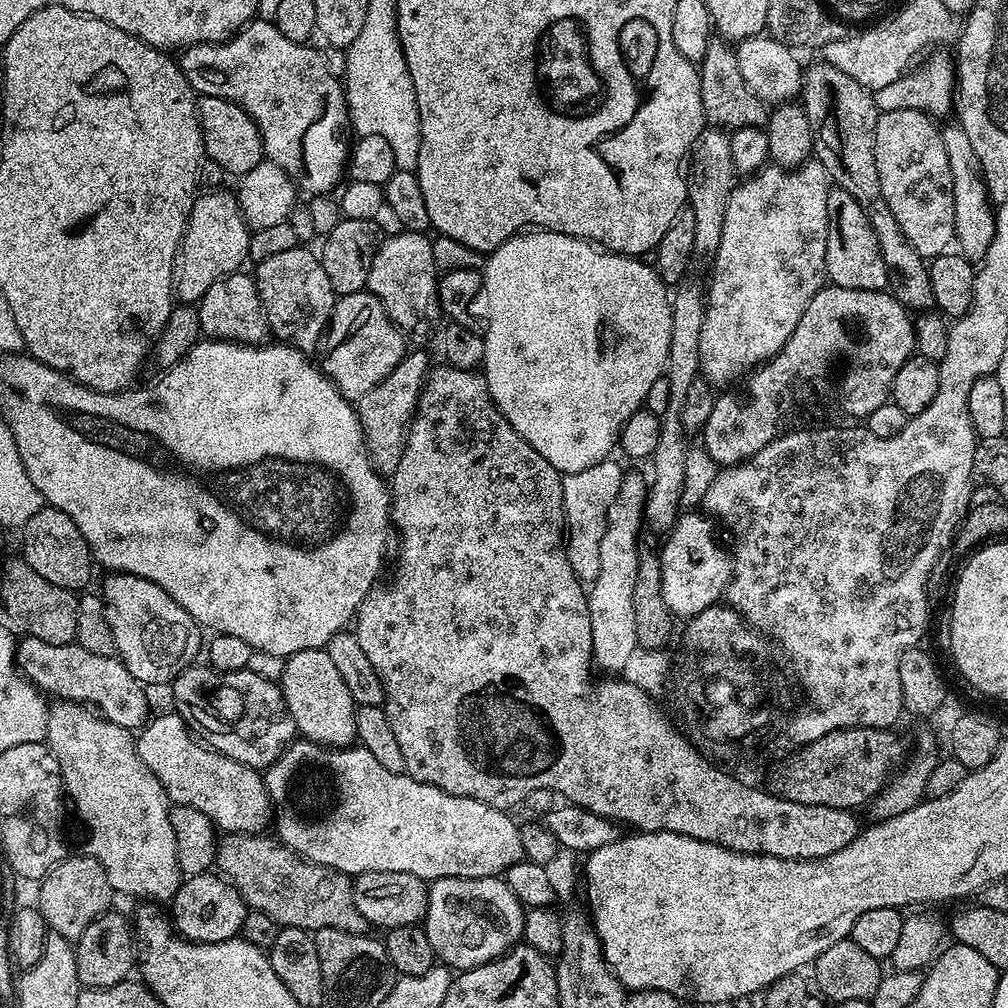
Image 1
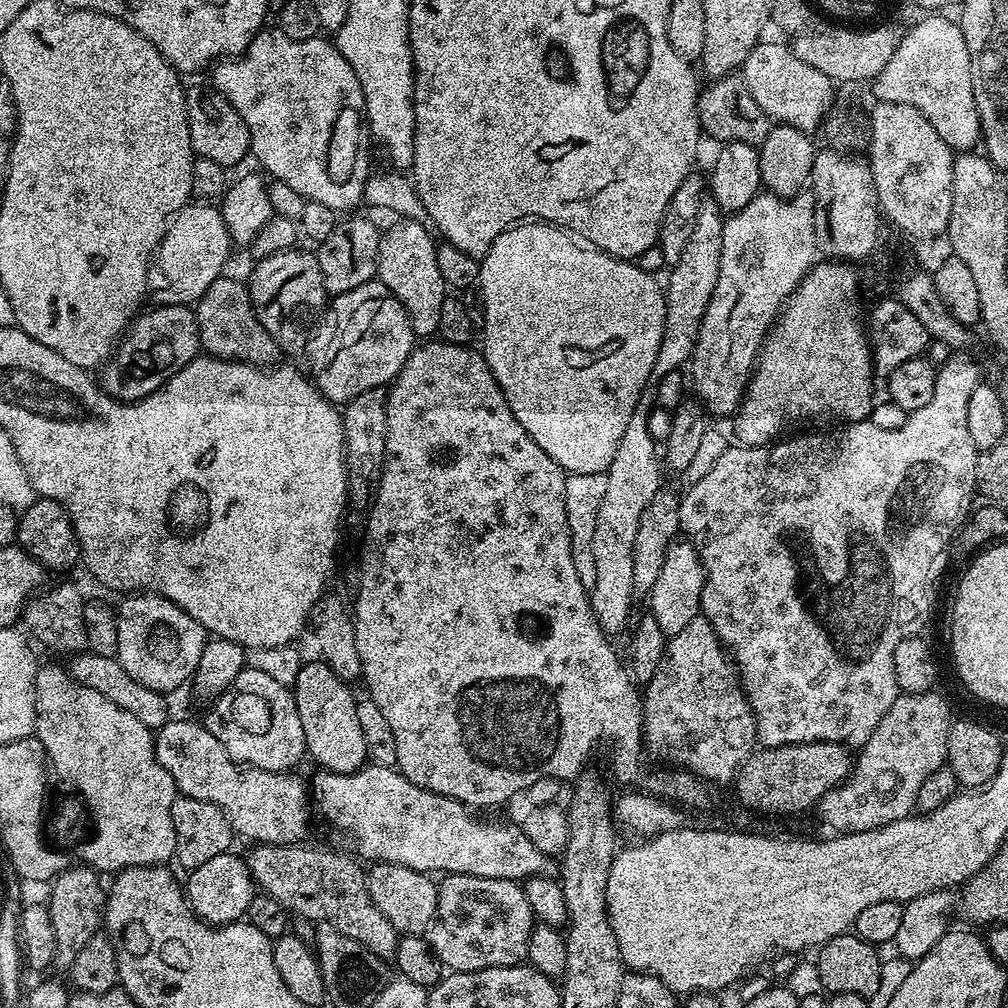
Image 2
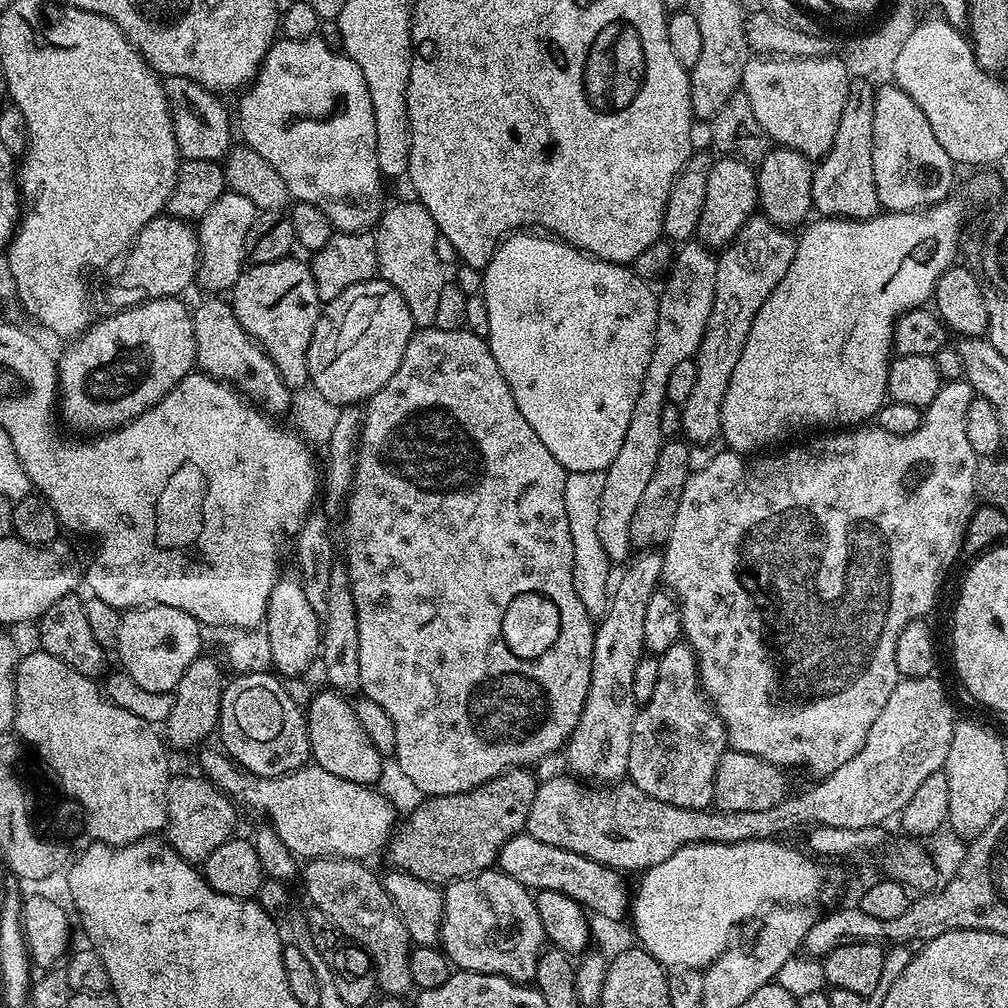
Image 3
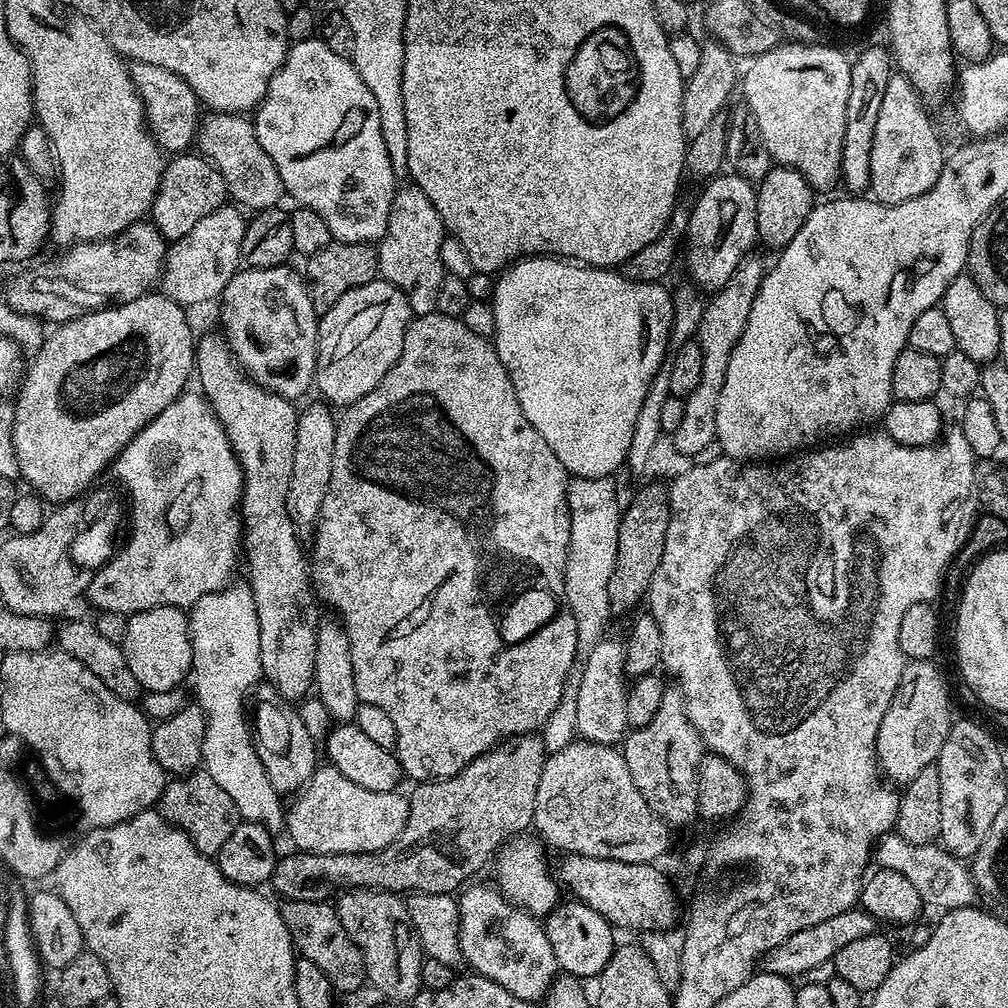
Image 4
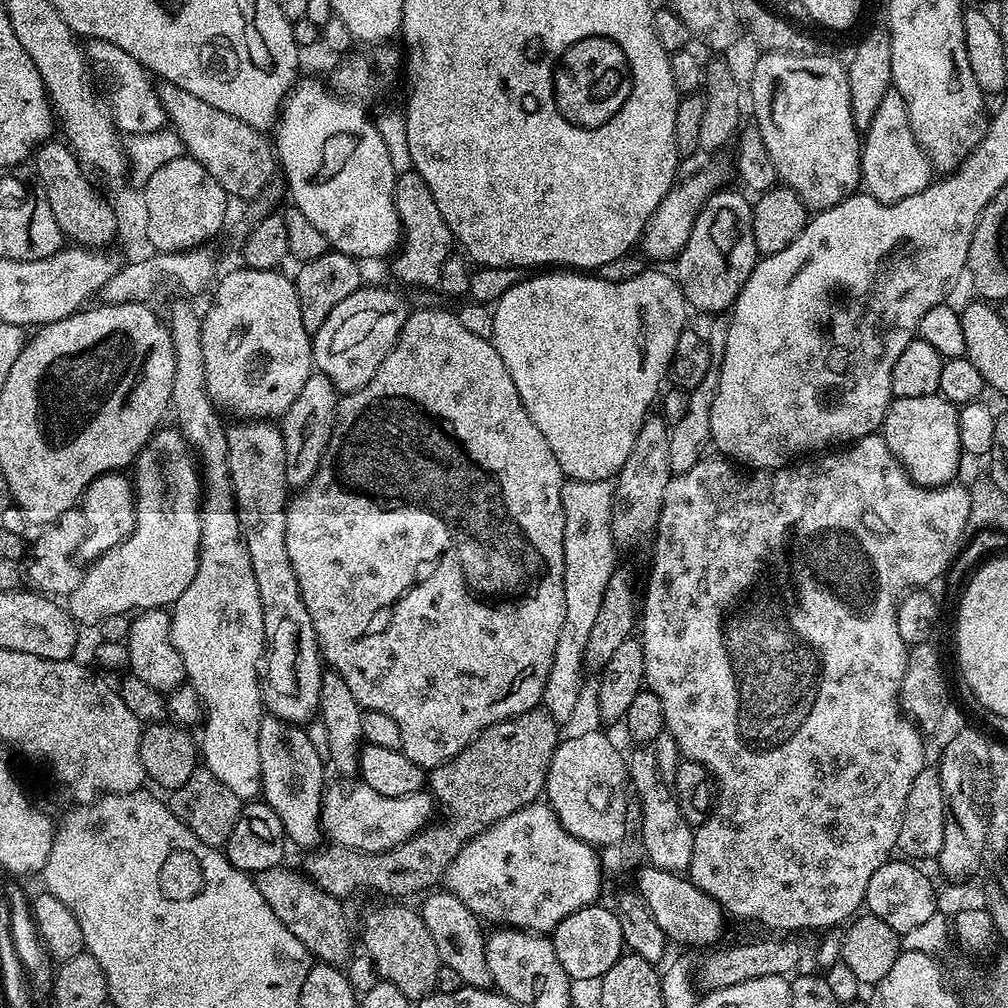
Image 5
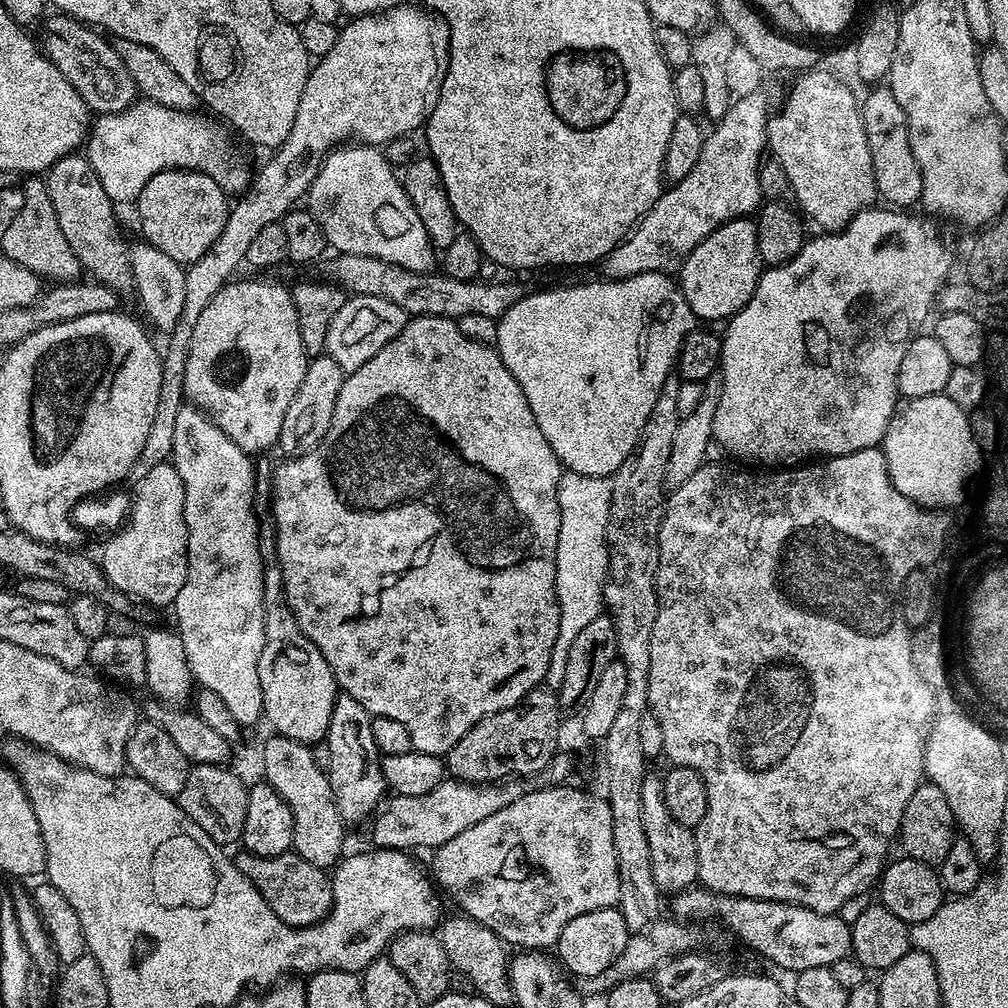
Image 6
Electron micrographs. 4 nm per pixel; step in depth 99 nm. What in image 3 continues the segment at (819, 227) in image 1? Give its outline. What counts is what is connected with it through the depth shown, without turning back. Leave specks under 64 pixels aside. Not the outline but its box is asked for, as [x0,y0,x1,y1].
[680,215,797,444]

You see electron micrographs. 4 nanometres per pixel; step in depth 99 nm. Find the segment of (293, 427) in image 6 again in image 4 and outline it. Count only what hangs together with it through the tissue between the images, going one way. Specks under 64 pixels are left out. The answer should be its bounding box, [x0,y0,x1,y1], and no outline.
[286,404,337,534]

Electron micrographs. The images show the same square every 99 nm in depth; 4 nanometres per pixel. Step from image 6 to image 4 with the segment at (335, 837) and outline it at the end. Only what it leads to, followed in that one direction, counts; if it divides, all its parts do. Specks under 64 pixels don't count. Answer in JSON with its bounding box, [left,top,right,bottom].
[250,703,318,794]

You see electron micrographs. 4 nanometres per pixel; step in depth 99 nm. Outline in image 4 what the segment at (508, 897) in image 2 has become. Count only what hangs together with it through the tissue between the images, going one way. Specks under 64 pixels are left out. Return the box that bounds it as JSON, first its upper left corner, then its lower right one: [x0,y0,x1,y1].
[458,882,558,1002]

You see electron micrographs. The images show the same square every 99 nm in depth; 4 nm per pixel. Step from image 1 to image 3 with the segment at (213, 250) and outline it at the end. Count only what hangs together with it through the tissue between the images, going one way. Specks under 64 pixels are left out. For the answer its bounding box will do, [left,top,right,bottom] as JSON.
[108,214,200,309]

